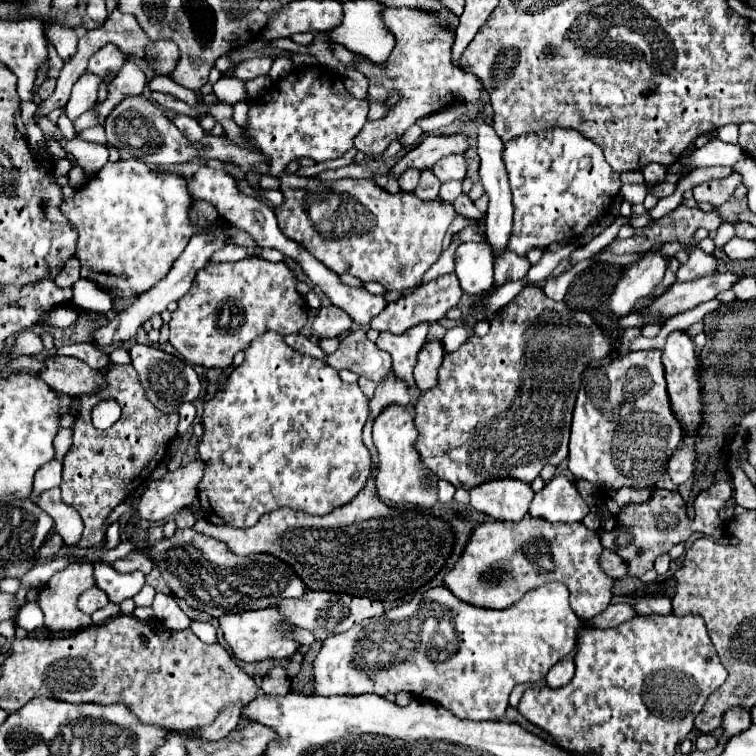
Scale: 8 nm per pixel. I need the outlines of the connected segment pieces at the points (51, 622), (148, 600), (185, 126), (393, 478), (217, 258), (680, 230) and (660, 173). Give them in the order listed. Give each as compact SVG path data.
M68 564L64 570L56 572L48 584L42 588L40 592L40 608L44 612L44 624L50 630L82 630L92 626L92 618L84 612L78 610L76 600L78 596L86 590L94 586L94 564Z
M145 584L140 592L135 596L137 606L151 606L156 591L148 584Z
M178 114L178 116L172 118L172 122L174 122L174 124L180 128L180 132L182 132L186 138L190 138L190 140L200 140L200 136L204 136L204 130L200 128L200 124L198 124L196 118Z
M392 406L380 412L380 416L374 420L374 444L380 454L376 488L380 500L386 503L408 502L429 509L438 500L436 498L438 476L420 464L420 456L412 446L416 436L418 430L414 426L414 418L404 406Z
M228 245L222 250L216 251L210 258L212 263L237 262L248 256L246 248L236 245Z
M678 206L676 210L672 210L670 214L662 216L660 220L654 220L652 224L640 228L634 232L634 236L626 238L626 240L616 240L610 246L606 246L602 252L612 252L612 254L632 254L632 252L646 252L652 248L658 248L666 242L680 242L690 246L692 244L692 236L698 228L706 228L706 230L716 230L720 224L724 224L724 218L718 214L718 210L712 212L702 212L698 208L688 208L688 206Z
M648 164L642 170L642 174L644 174L648 184L660 184L660 182L664 182L664 176L668 174L668 168L662 166L662 164Z

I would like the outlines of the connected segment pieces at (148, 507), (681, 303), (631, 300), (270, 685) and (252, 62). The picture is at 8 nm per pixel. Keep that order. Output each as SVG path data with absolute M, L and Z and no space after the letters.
M190 462L160 480L150 480L138 500L138 516L148 522L168 520L198 496L198 482L204 474L204 462Z
M716 272L698 280L690 282L676 282L672 284L660 298L652 302L650 308L646 308L642 314L646 316L656 316L656 318L670 318L676 314L682 314L690 308L696 308L702 302L708 302L716 298L720 292L730 290L736 280L740 280L744 274L736 272Z
M658 252L646 254L640 262L630 264L608 298L608 312L626 316L642 296L654 292L654 288L664 278L664 270L666 258Z
M282 666L270 668L268 674L262 678L262 690L264 694L278 694L284 696L290 692L290 676Z
M270 56L248 58L248 60L244 60L244 62L240 62L236 66L236 74L234 76L240 78L240 80L252 80L256 76L264 76L264 74L270 72L272 62L274 62L274 58L270 58Z

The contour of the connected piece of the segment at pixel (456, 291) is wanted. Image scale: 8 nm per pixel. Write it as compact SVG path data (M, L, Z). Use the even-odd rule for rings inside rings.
M446 274L446 276L440 276L432 282L426 282L422 286L418 286L412 294L408 296L402 296L400 300L396 302L390 302L372 322L370 322L370 328L374 330L388 330L392 334L402 334L406 332L408 328L416 326L416 324L422 324L422 322L438 322L446 316L446 312L458 304L462 296L462 290L460 290L460 284L458 284L458 278L456 274Z

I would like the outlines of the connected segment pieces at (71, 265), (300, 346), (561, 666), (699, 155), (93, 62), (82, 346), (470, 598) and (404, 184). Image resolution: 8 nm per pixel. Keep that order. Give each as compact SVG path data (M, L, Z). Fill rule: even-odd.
M74 256L74 258L70 258L70 260L66 262L66 268L62 268L60 276L56 276L56 286L68 288L68 286L72 286L78 278L80 278L80 262L78 262L78 258Z
M290 334L284 336L284 342L286 342L292 350L298 350L298 352L302 352L302 354L314 356L314 358L318 358L318 360L326 358L326 354L320 350L320 346L318 346L314 340L302 336L302 334Z
M564 658L550 668L550 672L546 674L546 682L548 686L564 686L572 680L572 676L574 676L574 662L570 658Z
M712 138L702 148L692 150L688 158L682 158L680 164L686 170L696 170L700 166L732 166L740 158L748 156L738 144L726 144L718 138Z
M108 44L90 58L86 72L92 72L92 74L108 80L108 78L116 76L122 66L124 66L124 54L116 46Z
M89 342L65 345L58 349L58 354L61 356L76 357L96 370L105 369L111 363L109 355Z
M526 514L520 522L486 522L476 526L464 554L460 556L458 564L454 566L454 570L450 570L444 578L446 588L450 592L454 592L460 600L474 604L474 606L482 606L482 608L508 608L514 602L518 602L528 590L534 589L540 584L546 582L562 582L568 586L570 590L570 606L576 612L576 616L588 620L594 618L598 612L602 612L604 608L608 608L610 598L612 598L612 584L614 580L608 578L600 566L598 566L598 556L602 552L602 544L600 544L600 536L594 530L588 530L582 522L572 522L572 524L550 524L546 520L534 518L530 514ZM538 544L546 544L548 546L548 554L540 554L536 548Z
M408 168L408 172L404 172L400 178L398 178L398 186L402 192L412 192L418 184L418 178L420 178L420 170L418 168Z

